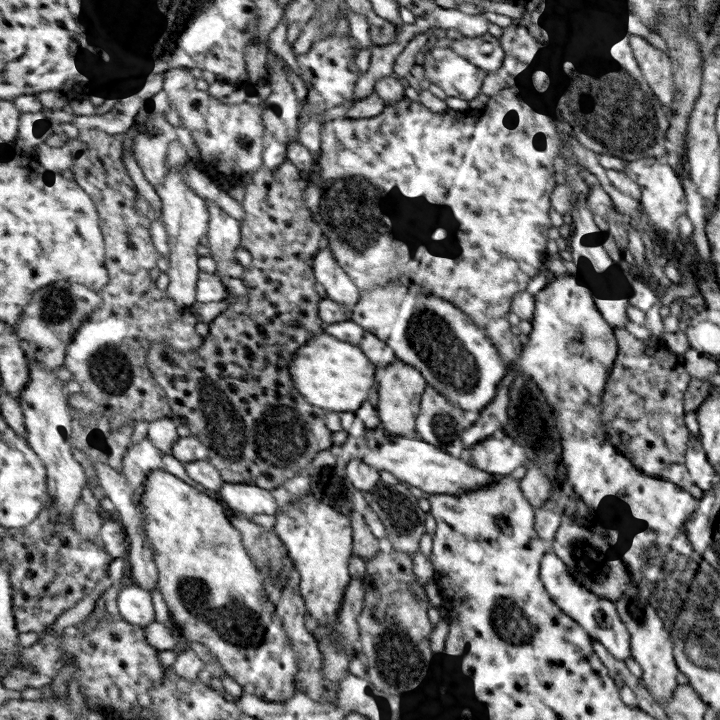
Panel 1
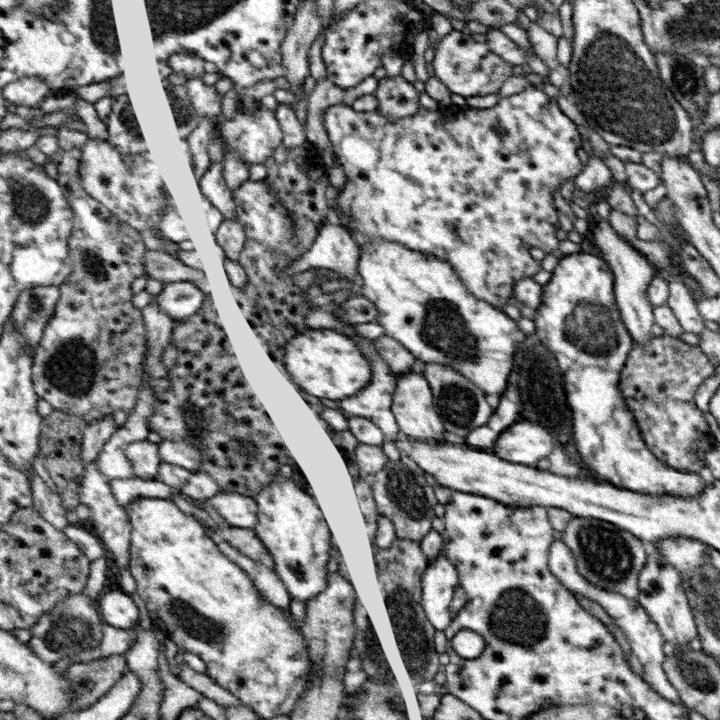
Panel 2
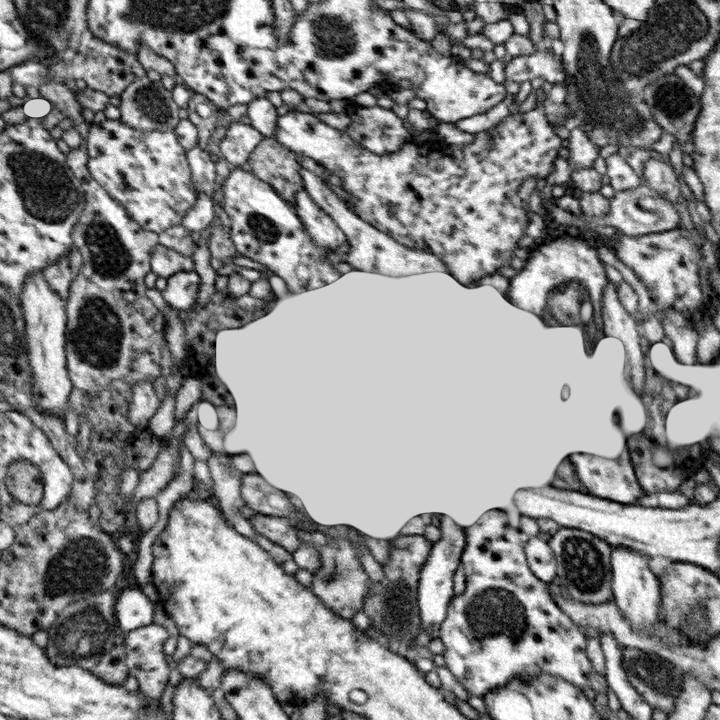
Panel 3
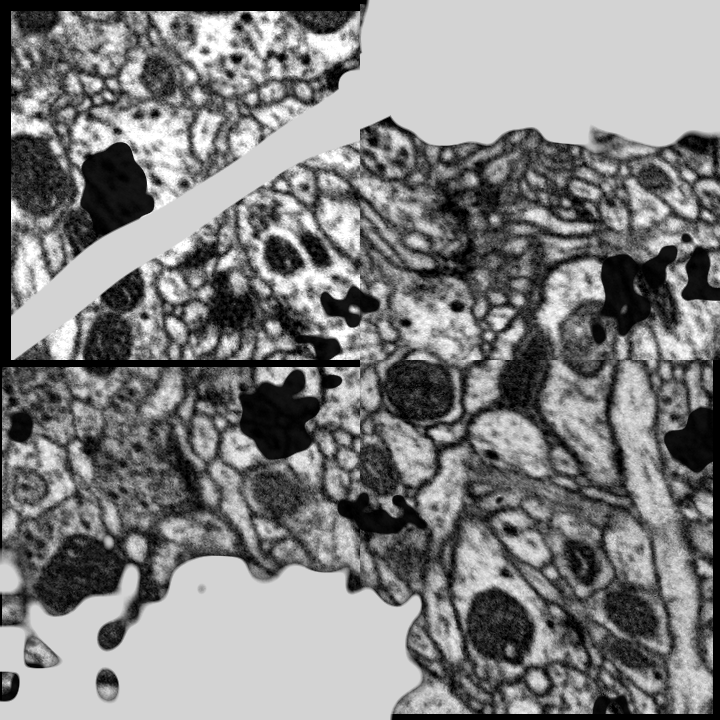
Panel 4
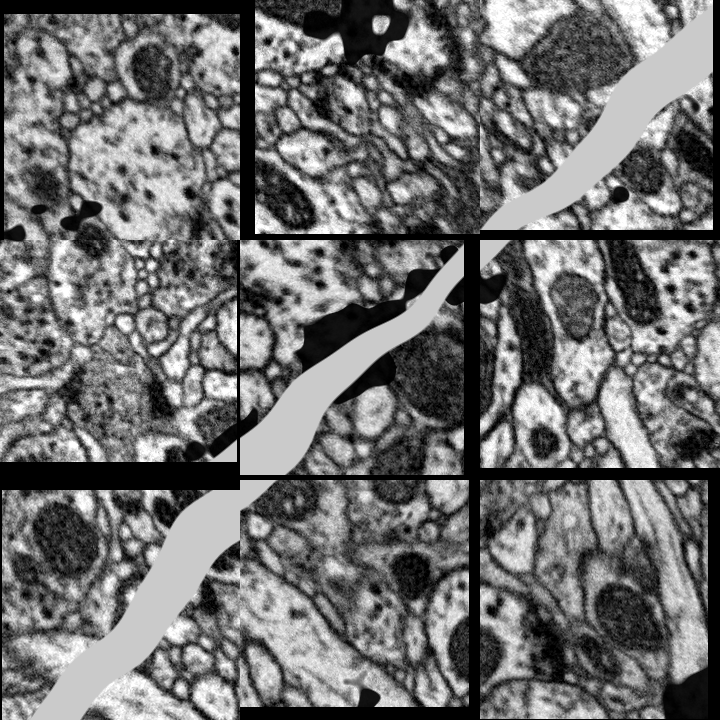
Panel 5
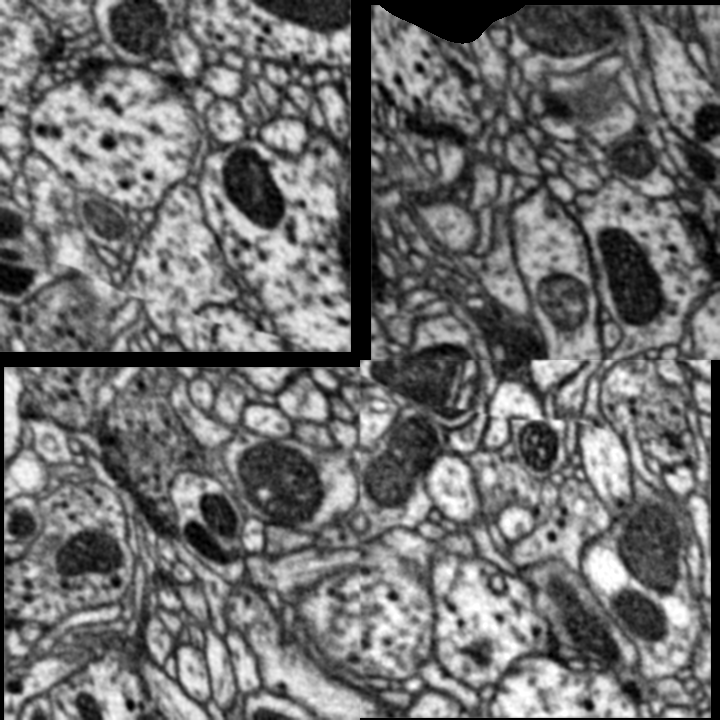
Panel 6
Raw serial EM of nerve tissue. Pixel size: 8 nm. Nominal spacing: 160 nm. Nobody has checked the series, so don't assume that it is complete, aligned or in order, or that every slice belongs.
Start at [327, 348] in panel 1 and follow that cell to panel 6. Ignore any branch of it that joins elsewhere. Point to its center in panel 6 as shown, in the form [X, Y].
[254, 345]

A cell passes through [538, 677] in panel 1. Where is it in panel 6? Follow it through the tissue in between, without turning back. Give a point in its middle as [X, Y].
[480, 635]

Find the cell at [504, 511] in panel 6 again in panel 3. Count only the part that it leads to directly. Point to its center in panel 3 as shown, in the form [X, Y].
[540, 558]

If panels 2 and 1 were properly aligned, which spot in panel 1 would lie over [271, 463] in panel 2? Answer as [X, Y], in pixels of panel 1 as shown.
[292, 455]

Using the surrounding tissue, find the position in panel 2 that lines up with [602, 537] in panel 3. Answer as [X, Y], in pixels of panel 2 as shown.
[621, 523]

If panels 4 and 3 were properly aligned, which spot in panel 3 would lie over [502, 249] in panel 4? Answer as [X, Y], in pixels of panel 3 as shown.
[478, 216]

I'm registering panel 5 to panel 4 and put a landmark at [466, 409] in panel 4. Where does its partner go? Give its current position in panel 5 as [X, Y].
[500, 399]

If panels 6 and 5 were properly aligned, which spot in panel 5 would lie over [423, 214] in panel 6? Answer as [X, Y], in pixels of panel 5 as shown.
[421, 165]

